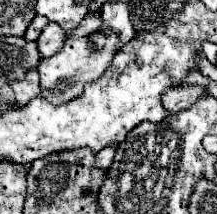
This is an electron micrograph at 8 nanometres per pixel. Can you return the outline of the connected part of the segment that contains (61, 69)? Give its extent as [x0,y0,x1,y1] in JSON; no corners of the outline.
[38,32,120,104]

